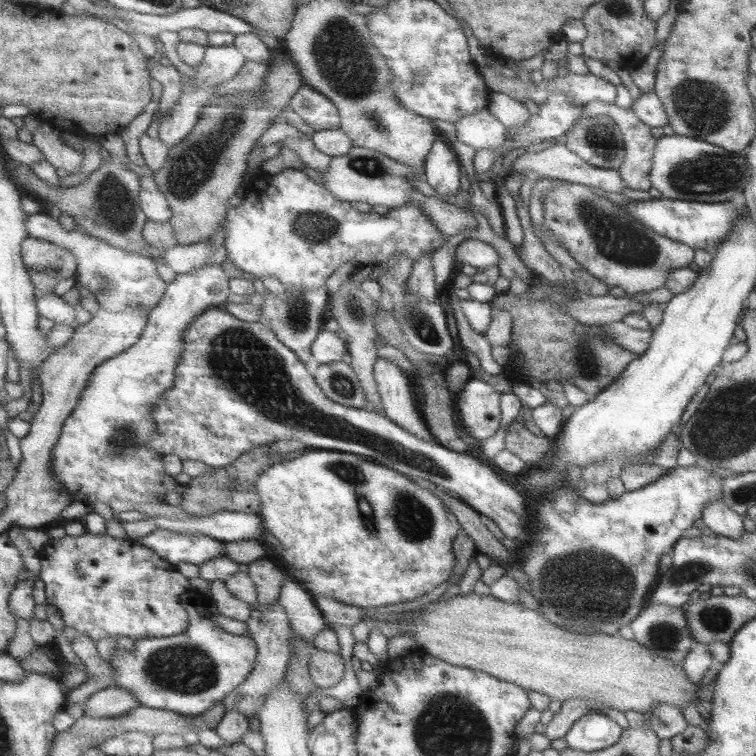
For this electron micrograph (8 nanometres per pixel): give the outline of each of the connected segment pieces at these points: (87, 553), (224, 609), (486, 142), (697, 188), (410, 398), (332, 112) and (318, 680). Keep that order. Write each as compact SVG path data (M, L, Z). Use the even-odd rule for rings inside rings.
M85 533L81 536L65 535L61 539L51 539L40 554L42 559L41 579L45 583L47 601L57 605L63 619L66 631L75 629L78 633L89 634L91 638L127 636L136 641L147 637L164 638L181 634L189 628L189 613L179 600L191 584L185 578L175 563L161 558L149 546L141 544L135 538L114 538L106 534Z
M215 579L211 583L211 599L214 601L219 613L235 618L240 621L248 622L252 616L253 606L243 600L239 600L227 588L226 581Z
M489 107L475 113L465 115L455 122L458 139L473 147L476 151L497 149L507 141L509 129L489 110Z
M673 134L657 138L651 157L650 184L663 197L679 201L727 202L740 199L749 177L749 164L742 153L729 152L708 142Z
M379 358L374 366L374 374L379 382L385 415L411 434L435 441L436 436L431 432L425 418L422 418L422 414L419 414L409 375L399 368L399 364Z
M304 85L293 96L290 106L315 131L339 129L342 118L337 105L311 85Z
M315 648L311 653L310 670L317 687L331 688L343 680L345 660L339 653Z

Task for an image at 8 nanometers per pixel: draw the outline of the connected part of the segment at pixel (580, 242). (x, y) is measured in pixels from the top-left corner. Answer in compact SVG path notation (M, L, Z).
M567 183L553 186L541 198L543 224L559 237L561 246L579 265L603 285L639 294L662 288L667 276L693 262L694 249L675 239L657 234L629 218L621 206L594 194L585 185Z

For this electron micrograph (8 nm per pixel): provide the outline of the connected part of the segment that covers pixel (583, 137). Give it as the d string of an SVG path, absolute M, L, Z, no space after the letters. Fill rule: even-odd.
M607 115L581 119L567 131L563 144L595 168L618 169L623 164L621 131Z

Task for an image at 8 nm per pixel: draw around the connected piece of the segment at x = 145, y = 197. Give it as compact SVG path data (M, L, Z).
M139 176L139 183L141 183L139 201L148 220L170 222L174 212L165 191L157 184L156 176Z

